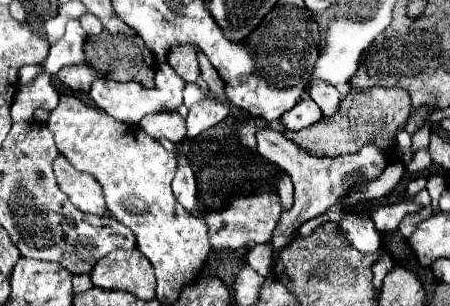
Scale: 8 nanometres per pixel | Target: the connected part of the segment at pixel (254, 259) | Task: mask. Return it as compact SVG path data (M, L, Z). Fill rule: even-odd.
M270 244L254 246L246 254L246 264L252 264L252 268L256 268L256 272L262 276L268 276L272 272L272 262L274 262L274 254Z

